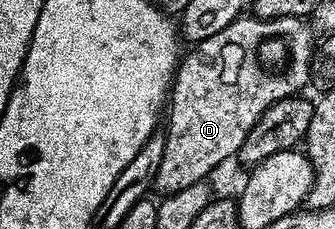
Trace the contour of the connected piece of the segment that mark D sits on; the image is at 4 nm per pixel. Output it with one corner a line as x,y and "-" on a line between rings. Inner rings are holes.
241,16
236,18
226,28
222,28
222,32
214,32
214,36
210,36
210,40
202,40
195,43
191,47
192,51
185,53
181,57
177,68
176,76
172,80
172,89
170,91
170,101
167,103
166,110
168,114
168,130
164,134
164,151
162,152
162,164
158,164
158,172
154,183
155,189
161,195
167,196
174,192
182,192
182,188
190,188
190,184
198,184
205,181
211,170
216,170
223,164
227,158
235,159
239,155
242,144
246,140
246,136
250,132
250,128
254,128
254,124
258,124
258,120
266,112
268,106
273,106
276,102
281,102
287,98
295,98
301,93
300,90
312,78
312,56
314,53
314,41
312,42
312,34
314,30
311,25
303,17
295,18
294,16
282,16
281,18
257,18
255,16

